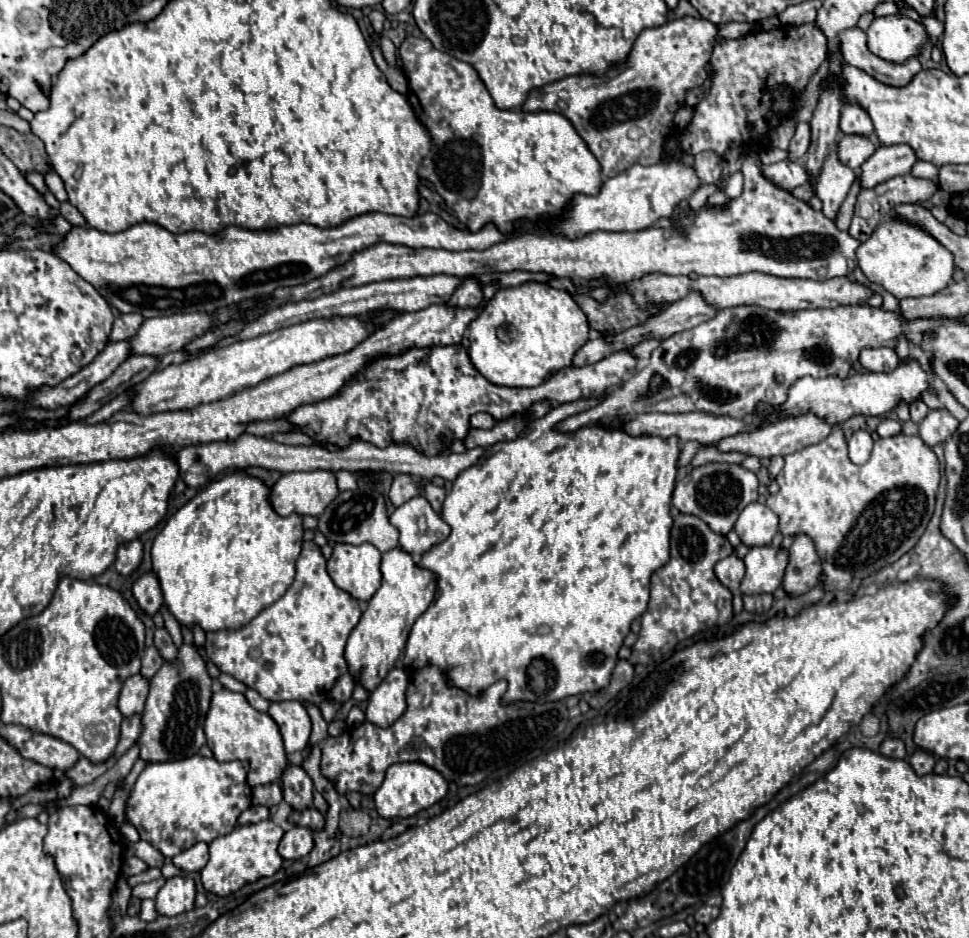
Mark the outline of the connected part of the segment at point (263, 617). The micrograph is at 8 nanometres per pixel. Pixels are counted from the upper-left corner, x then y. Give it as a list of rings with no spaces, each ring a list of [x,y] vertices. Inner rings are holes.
[[[304,541],[290,589],[244,627],[208,631],[204,651],[208,659],[212,653],[212,661],[222,673],[256,689],[264,699],[312,703],[320,709],[324,721],[330,723],[342,707],[330,697],[330,689],[348,671],[344,647],[360,617],[360,601],[334,585],[322,549],[314,541]],[[316,645],[324,649],[324,657],[316,657]]]

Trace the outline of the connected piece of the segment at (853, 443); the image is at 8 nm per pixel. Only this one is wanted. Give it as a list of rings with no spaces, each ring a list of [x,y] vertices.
[[[856,431],[848,441],[848,453],[854,463],[866,463],[872,453],[872,437],[866,431]]]

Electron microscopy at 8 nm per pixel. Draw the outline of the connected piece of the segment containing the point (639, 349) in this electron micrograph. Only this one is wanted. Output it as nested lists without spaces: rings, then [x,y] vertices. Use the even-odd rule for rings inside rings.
[[[649,339],[639,343],[631,350],[639,360],[642,360],[642,369],[648,365],[652,351],[656,349],[660,343],[661,341],[657,339]]]

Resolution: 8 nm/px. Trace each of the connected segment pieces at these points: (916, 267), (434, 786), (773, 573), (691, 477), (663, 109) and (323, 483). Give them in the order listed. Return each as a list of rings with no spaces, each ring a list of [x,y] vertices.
[[[888,219],[880,223],[870,239],[858,247],[856,255],[864,275],[872,283],[882,285],[896,299],[934,295],[952,283],[952,253],[922,229],[902,223],[898,219]]]
[[[406,761],[406,763],[394,763],[388,767],[382,785],[374,793],[374,803],[376,803],[378,815],[384,819],[412,817],[418,811],[440,801],[446,795],[446,791],[448,791],[448,783],[436,769],[430,769],[420,761]]]
[[[752,547],[744,557],[746,575],[742,579],[742,593],[774,593],[782,585],[790,553],[784,547]]]
[[[704,463],[700,467],[694,467],[686,477],[682,477],[676,483],[672,505],[682,511],[700,517],[710,525],[710,529],[718,535],[726,535],[742,509],[758,499],[758,477],[744,469],[742,465],[728,465],[728,463]]]
[[[682,17],[654,29],[644,29],[632,47],[628,61],[620,69],[612,67],[602,77],[572,75],[556,83],[538,87],[530,91],[528,101],[522,105],[522,109],[562,113],[574,125],[574,129],[584,139],[592,155],[598,159],[602,167],[602,177],[614,177],[636,163],[656,165],[664,153],[664,143],[668,135],[674,131],[672,127],[674,127],[676,111],[684,105],[688,91],[692,91],[694,87],[700,87],[708,79],[706,63],[710,61],[710,55],[720,41],[722,39],[718,37],[718,25],[714,25],[712,21],[706,21],[704,17],[700,19]]]
[[[332,471],[284,473],[272,487],[272,507],[278,515],[322,515],[326,505],[338,497],[338,481]]]

